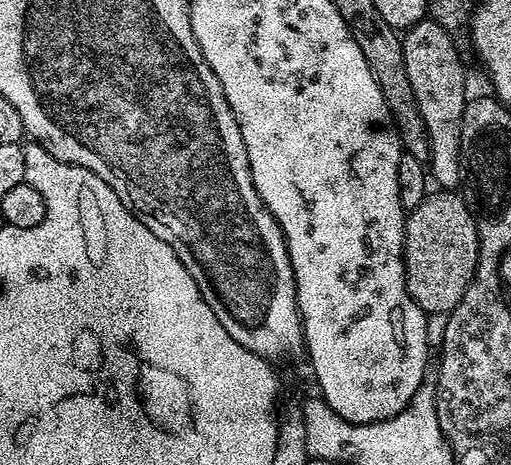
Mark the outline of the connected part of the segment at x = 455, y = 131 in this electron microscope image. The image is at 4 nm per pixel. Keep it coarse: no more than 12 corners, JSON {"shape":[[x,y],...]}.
{"shape":[[432,20],[404,31],[407,80],[429,137],[428,173],[461,184],[465,66]]}

